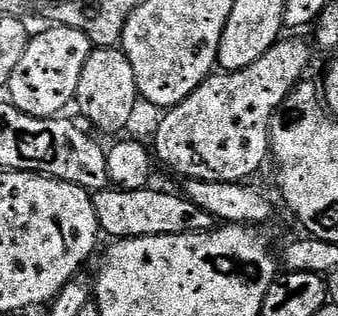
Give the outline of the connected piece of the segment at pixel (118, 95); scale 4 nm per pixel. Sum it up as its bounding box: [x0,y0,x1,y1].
[74,48,140,133]

